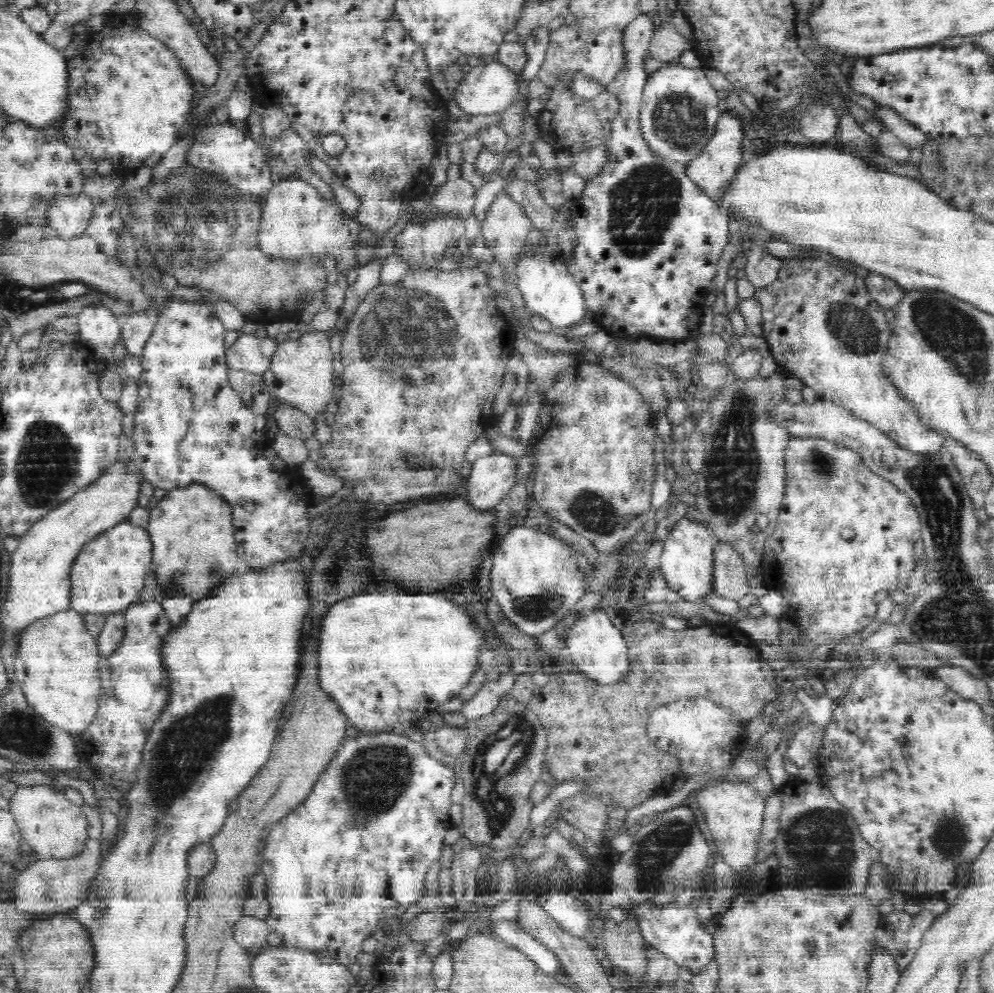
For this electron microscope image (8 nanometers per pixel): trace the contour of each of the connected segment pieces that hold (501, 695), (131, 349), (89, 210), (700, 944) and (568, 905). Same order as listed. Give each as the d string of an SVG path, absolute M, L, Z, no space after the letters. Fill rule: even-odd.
M512 672L500 675L494 680L486 679L482 687L464 703L460 712L468 720L476 720L491 714L500 705L500 701L508 696L516 683L516 677L517 675Z
M138 313L122 318L121 341L124 343L127 355L141 360L140 356L153 333L158 317L156 313Z
M86 193L62 197L49 212L49 222L56 238L72 244L72 240L88 235L96 203Z
M646 898L646 900L630 902L624 909L636 919L643 940L672 958L678 966L686 966L695 974L700 970L700 966L704 966L712 956L715 956L713 936L706 933L700 923L698 910L694 904L678 906L674 900L668 904L654 904L651 898Z
M565 889L560 893L540 893L535 899L550 919L554 920L554 924L560 927L560 931L581 939L588 934L589 908L569 895Z

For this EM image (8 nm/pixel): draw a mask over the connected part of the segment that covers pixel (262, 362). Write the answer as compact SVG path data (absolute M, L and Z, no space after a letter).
M241 333L232 346L225 350L227 367L263 376L272 368L273 356L278 347L276 338Z

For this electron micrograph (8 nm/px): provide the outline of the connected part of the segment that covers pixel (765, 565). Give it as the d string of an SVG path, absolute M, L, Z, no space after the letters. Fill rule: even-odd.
M794 437L790 439L786 449L787 485L785 495L780 504L777 524L770 536L765 540L765 551L762 553L762 560L757 568L757 573L763 577L764 586L769 589L781 591L781 594L794 610L794 616L798 621L798 627L811 640L811 644L825 644L826 642L839 640L842 636L854 634L858 628L864 628L872 618L875 618L876 603L874 598L880 590L892 590L892 588L904 588L908 586L908 578L916 565L914 559L914 543L921 538L921 521L917 508L913 505L911 498L891 480L876 474L851 448L839 445L836 442L826 440L822 437Z

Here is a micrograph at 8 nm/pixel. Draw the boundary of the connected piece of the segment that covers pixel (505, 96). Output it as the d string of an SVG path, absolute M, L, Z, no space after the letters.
M485 60L480 66L466 68L462 84L455 92L455 102L470 115L487 115L504 112L521 96L520 72L499 62Z

